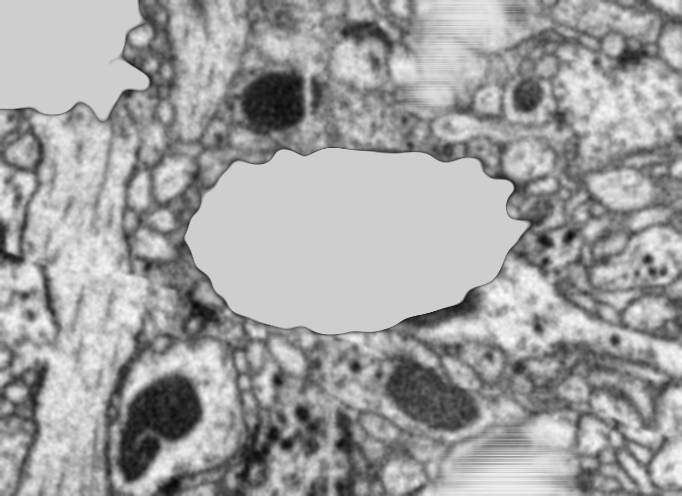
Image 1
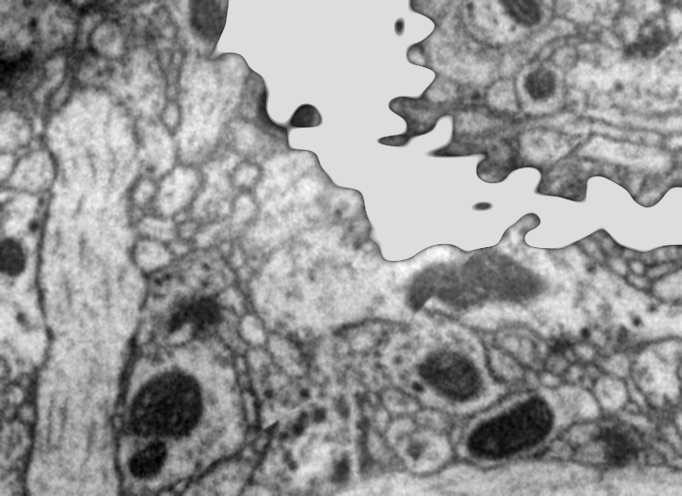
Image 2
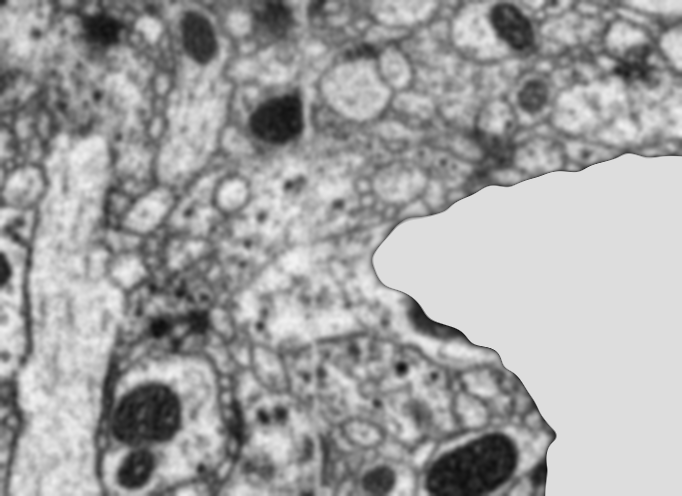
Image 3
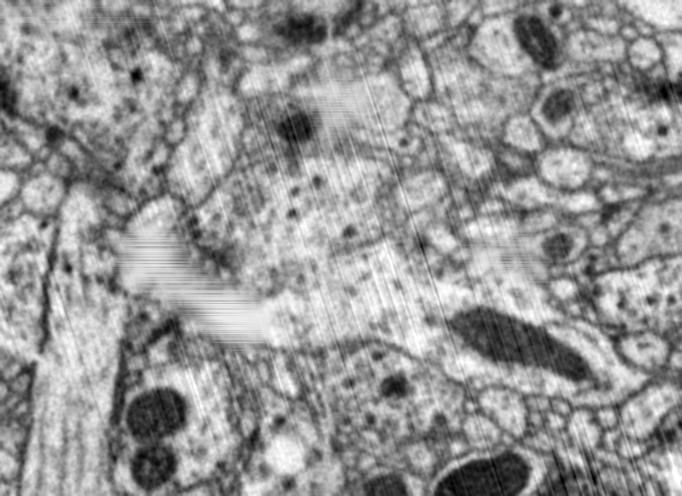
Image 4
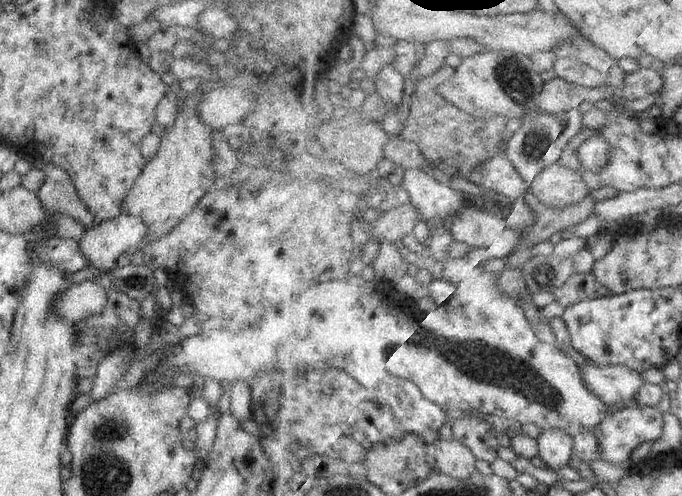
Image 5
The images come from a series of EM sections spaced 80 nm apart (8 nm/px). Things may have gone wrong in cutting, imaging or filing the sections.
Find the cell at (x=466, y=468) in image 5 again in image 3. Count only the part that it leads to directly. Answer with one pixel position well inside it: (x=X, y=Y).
(x=474, y=414)

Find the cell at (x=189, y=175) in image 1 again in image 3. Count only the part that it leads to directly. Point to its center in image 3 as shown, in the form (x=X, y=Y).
(x=147, y=211)

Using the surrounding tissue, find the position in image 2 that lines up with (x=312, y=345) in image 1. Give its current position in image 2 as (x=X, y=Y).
(x=310, y=342)

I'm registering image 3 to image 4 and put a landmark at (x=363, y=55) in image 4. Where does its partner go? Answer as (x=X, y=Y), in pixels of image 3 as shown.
(x=340, y=45)

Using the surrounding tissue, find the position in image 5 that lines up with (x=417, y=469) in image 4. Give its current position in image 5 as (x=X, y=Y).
(x=385, y=484)

